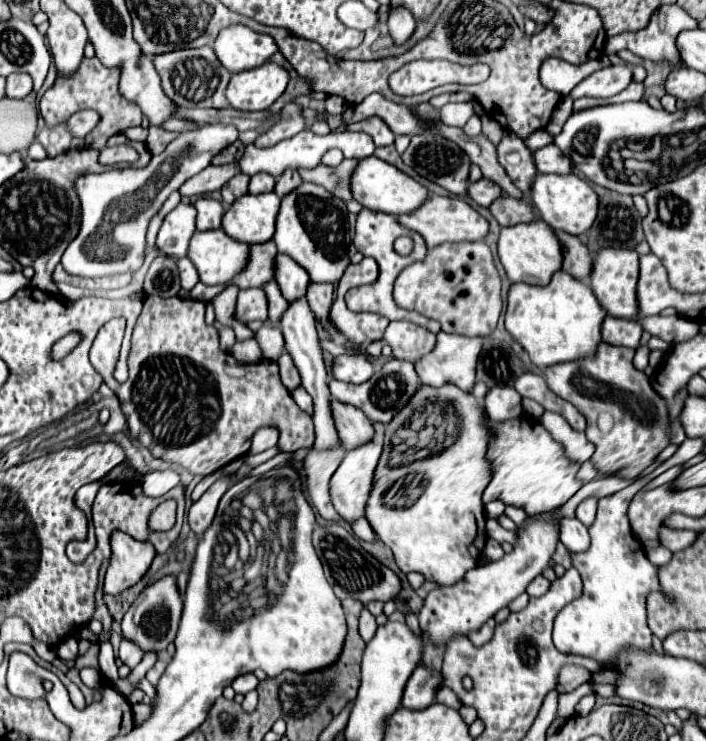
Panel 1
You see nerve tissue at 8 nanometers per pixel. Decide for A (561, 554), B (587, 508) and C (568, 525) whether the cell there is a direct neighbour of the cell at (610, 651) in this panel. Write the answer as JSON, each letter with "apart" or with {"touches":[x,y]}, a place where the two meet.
{"A":{"touches":[570,559]},"B":{"touches":[595,513]},"C":{"touches":[589,542]}}

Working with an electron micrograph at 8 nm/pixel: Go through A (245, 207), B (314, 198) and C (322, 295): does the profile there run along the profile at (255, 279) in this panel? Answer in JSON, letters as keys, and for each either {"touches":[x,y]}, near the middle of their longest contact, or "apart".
{"A":{"touches":[261,243]},"B":{"touches":[275,245]},"C":"apart"}

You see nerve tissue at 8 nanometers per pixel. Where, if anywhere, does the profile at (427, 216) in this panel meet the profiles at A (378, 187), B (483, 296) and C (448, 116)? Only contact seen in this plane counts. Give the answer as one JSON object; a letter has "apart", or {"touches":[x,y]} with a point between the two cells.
{"A":{"touches":[417,208]},"B":{"touches":[455,242]},"C":"apart"}

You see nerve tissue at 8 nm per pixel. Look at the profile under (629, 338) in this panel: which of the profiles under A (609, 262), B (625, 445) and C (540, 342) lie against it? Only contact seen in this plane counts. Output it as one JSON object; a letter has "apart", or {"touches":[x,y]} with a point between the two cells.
{"A":{"touches":[622,317]},"B":{"touches":[618,345]},"C":{"touches":[600,328]}}

